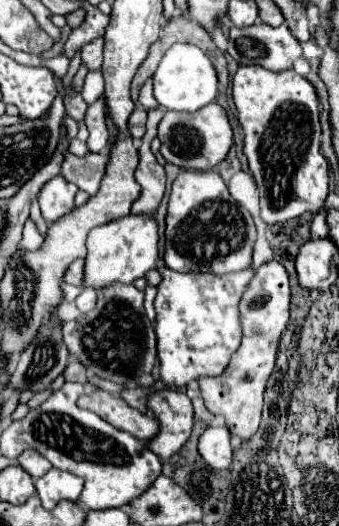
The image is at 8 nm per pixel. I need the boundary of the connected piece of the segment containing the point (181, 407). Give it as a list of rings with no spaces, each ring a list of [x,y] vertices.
[[[155,391],[147,397],[147,407],[159,421],[159,433],[151,437],[145,447],[165,461],[189,439],[193,429],[193,405],[181,391]]]

